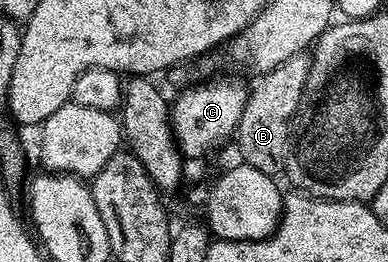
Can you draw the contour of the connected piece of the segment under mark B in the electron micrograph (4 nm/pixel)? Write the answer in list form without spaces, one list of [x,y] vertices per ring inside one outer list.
[[[305,52],[298,53],[261,74],[257,78],[259,81],[249,86],[246,106],[236,130],[236,142],[245,164],[273,177],[285,170],[286,155],[292,144],[290,124],[293,121],[295,124],[296,114],[303,108],[311,64],[311,58]]]

